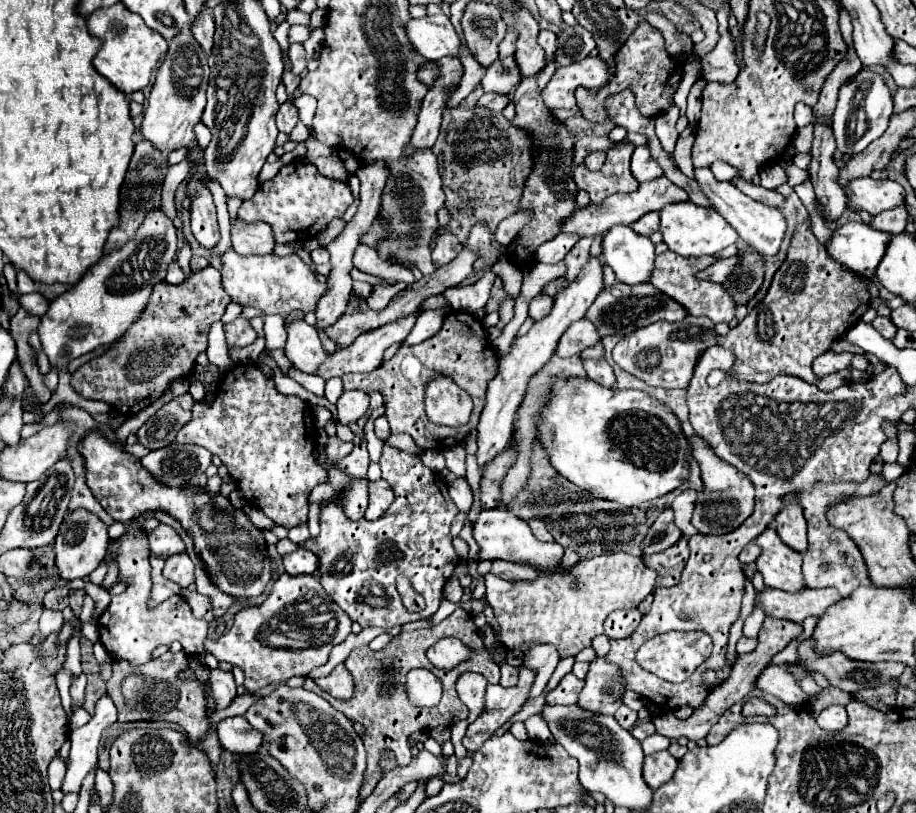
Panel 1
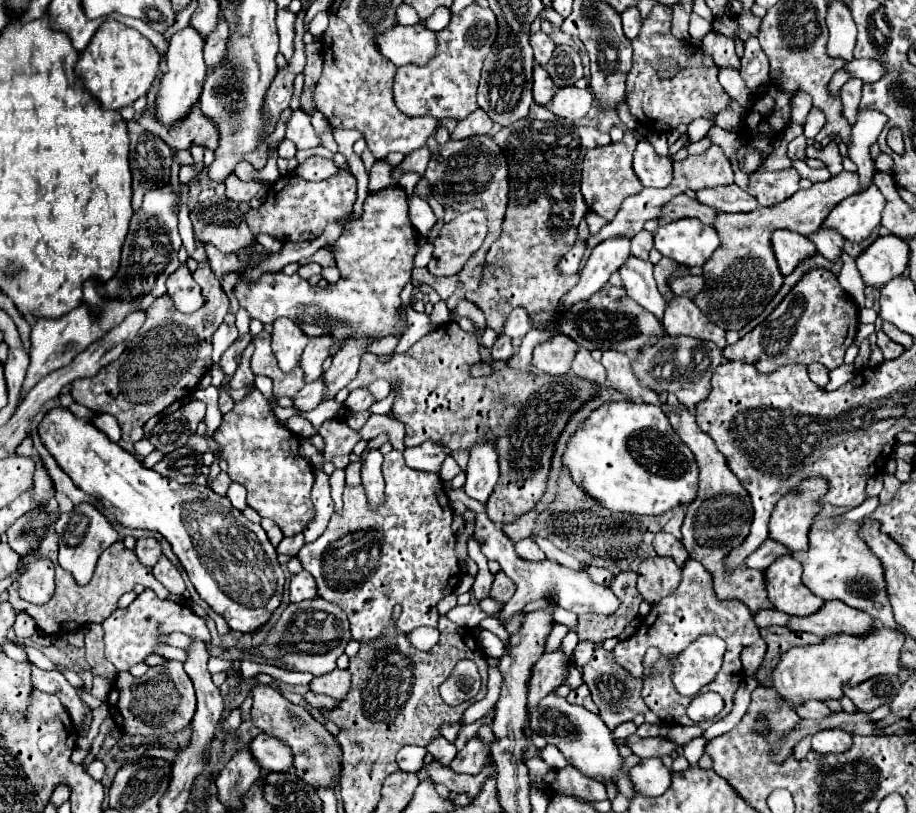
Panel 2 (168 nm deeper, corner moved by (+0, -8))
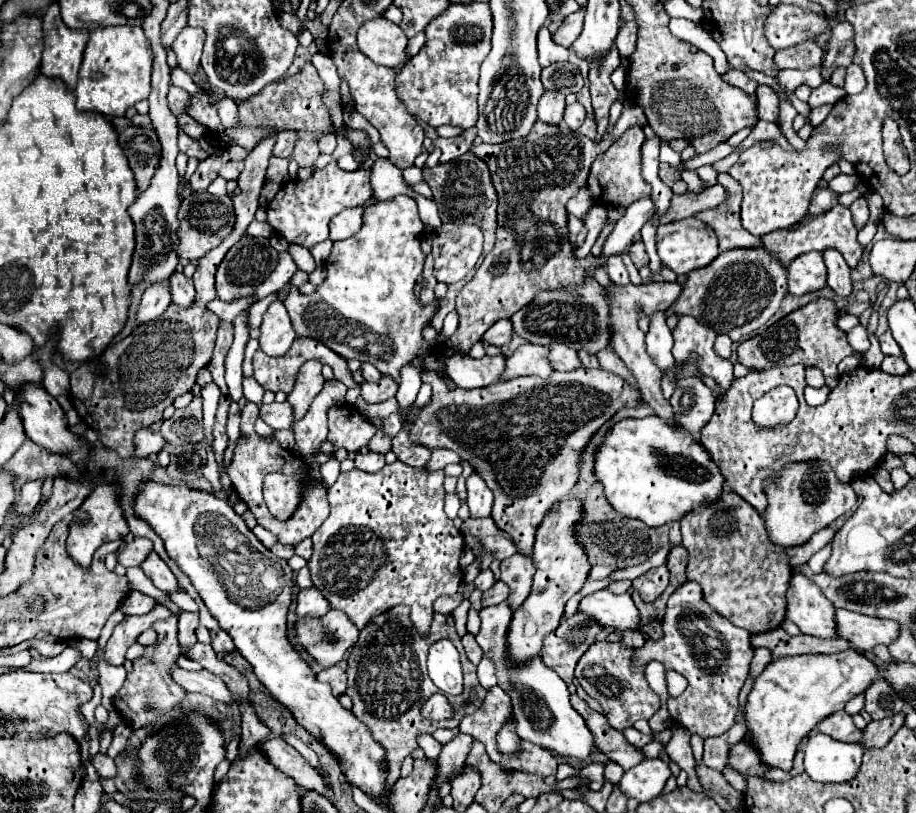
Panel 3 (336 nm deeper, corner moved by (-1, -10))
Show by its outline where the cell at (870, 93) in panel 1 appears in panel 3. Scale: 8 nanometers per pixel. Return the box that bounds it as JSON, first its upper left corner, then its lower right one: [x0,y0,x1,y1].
[849,198,869,230]

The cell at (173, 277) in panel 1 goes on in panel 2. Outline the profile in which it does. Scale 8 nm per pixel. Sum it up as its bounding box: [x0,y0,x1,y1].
[166,264,202,312]

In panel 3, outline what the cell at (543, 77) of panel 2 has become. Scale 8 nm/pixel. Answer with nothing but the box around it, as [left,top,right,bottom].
[539,92,565,126]

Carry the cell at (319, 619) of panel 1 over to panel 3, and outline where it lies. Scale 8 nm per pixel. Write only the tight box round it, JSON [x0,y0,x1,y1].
[295,610,359,668]

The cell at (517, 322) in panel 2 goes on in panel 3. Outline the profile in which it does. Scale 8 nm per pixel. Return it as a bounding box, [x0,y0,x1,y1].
[481,320,513,346]

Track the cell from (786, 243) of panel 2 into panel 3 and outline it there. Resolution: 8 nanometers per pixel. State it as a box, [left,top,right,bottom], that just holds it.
[789,252,827,296]

